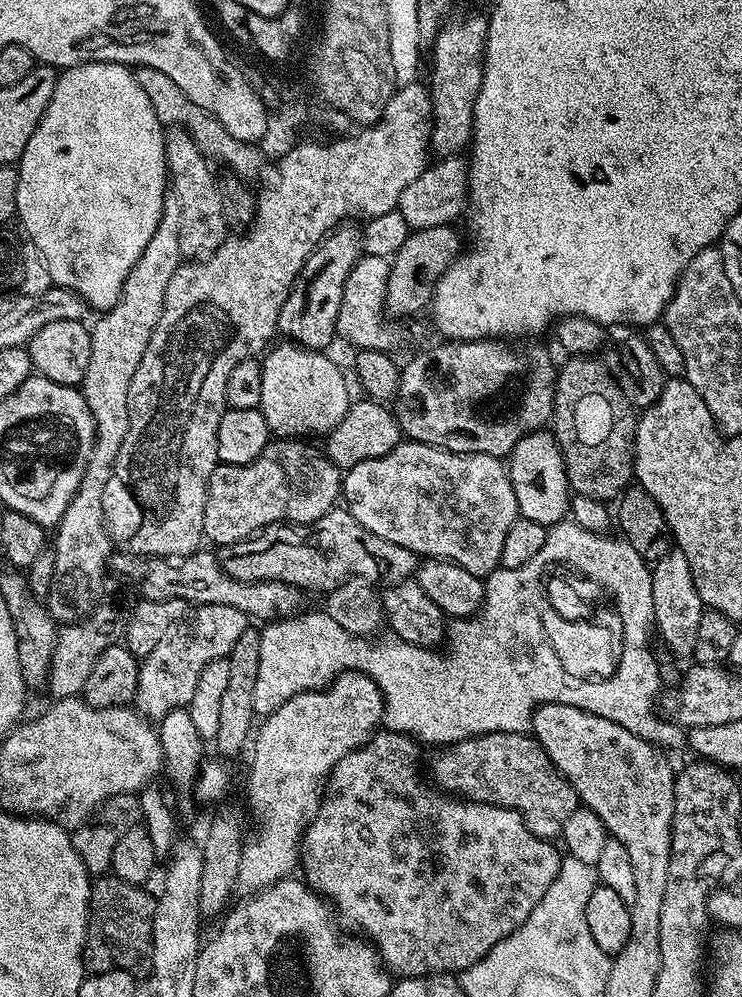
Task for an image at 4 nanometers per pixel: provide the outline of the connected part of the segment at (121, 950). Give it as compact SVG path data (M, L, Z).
M111 874L101 875L99 878L92 880L92 893L88 903L88 937L84 940L84 966L89 973L97 972L130 972L137 978L147 977L152 971L152 935L154 934L154 910L156 909L156 896L148 893L147 887L122 882L122 878Z

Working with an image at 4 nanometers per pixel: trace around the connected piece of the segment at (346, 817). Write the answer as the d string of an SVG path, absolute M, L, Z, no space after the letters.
M380 730L367 744L346 754L346 758L342 758L342 762L334 766L318 814L308 823L302 837L302 868L304 864L303 875L308 887L313 892L319 892L323 899L331 903L339 919L352 927L349 929L367 937L372 947L379 952L385 969L400 978L459 974L474 966L474 962L490 954L490 950L498 946L502 938L514 934L514 930L518 930L518 926L522 926L522 922L530 918L530 910L534 910L534 906L542 902L542 894L546 894L546 890L550 890L550 882L558 878L562 859L561 849L557 845L556 849L552 840L543 840L541 836L531 832L520 812L500 808L496 804L480 804L476 800L457 798L430 786L427 779L424 781L420 777L420 768L416 765L416 759L420 756L419 747L421 745L408 734Z

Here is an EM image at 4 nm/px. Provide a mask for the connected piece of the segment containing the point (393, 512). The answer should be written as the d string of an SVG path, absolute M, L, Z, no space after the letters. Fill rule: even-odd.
M402 442L378 458L358 462L342 476L342 500L348 513L370 534L394 542L420 558L452 560L462 570L487 578L500 567L502 545L510 526L518 519L520 507L508 476L505 461L485 452L448 452L429 444Z

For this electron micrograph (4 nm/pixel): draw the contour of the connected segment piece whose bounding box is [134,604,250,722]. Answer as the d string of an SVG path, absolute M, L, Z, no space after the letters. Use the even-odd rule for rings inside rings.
M201 604L189 615L188 619L172 633L167 640L158 642L148 656L140 660L138 690L134 707L145 720L159 722L170 710L187 708L198 678L210 662L223 660L230 654L234 642L238 642L242 630L250 627L250 618L234 606L221 604Z

